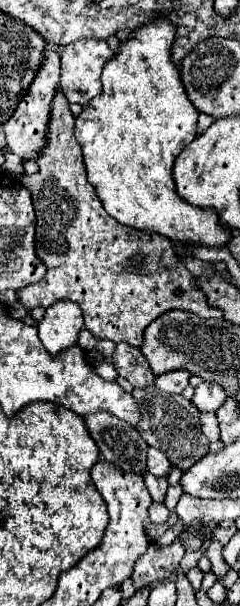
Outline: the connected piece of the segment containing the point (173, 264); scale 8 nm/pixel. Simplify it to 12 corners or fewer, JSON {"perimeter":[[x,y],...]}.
{"perimeter":[[51,103],[33,193],[47,273],[29,311],[69,299],[97,339],[143,345],[165,311],[209,307],[173,241],[123,227]]}

